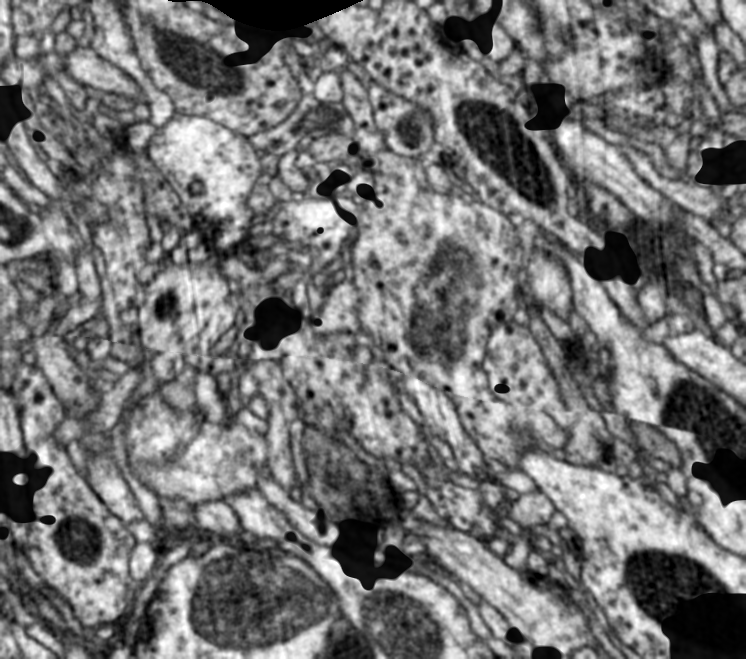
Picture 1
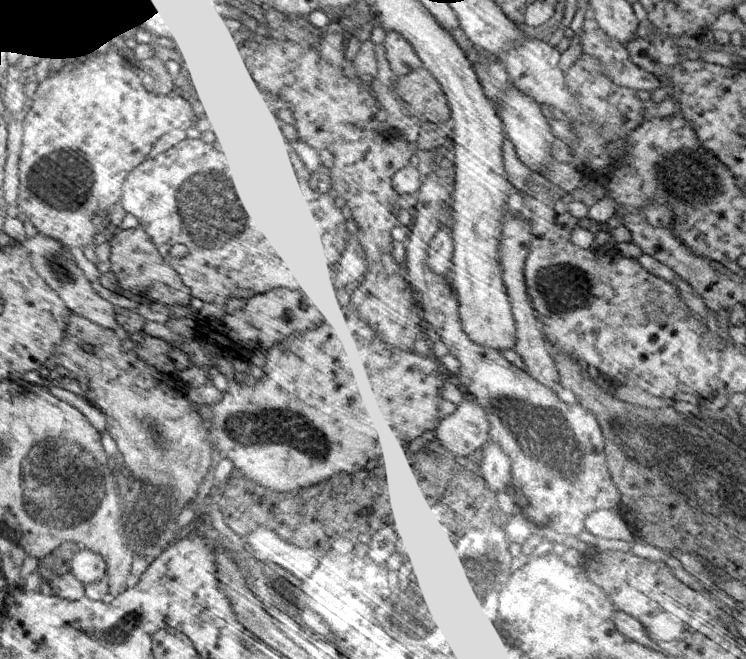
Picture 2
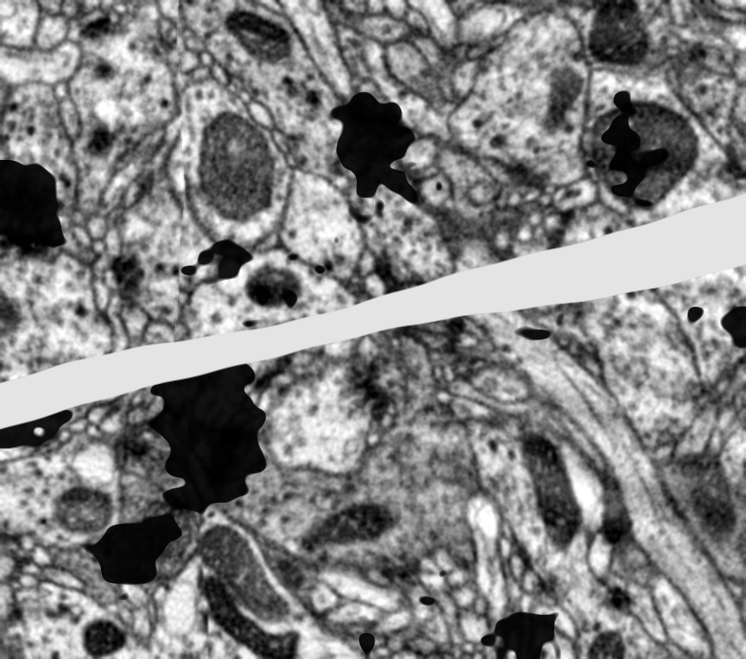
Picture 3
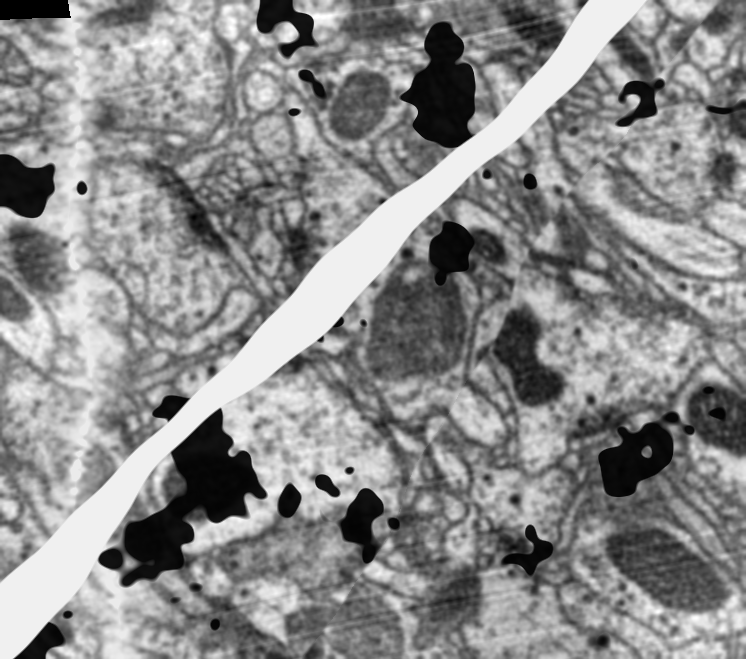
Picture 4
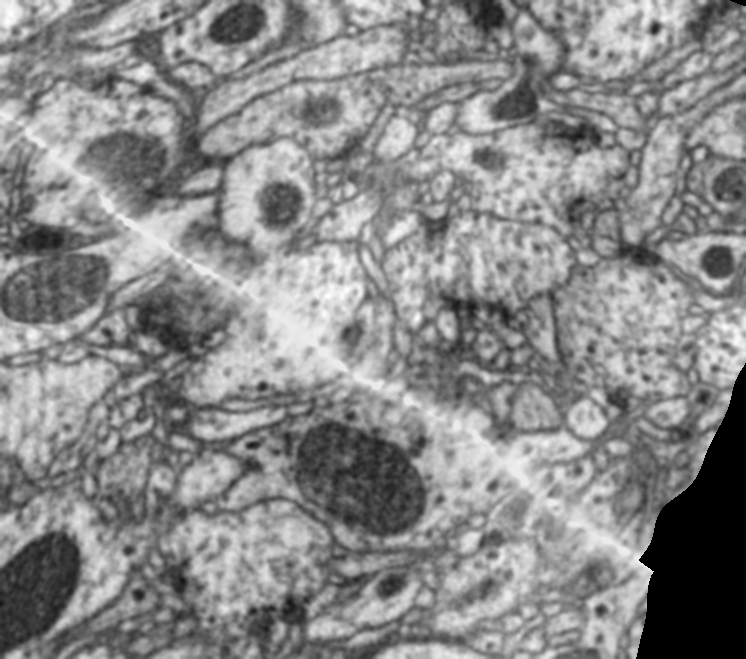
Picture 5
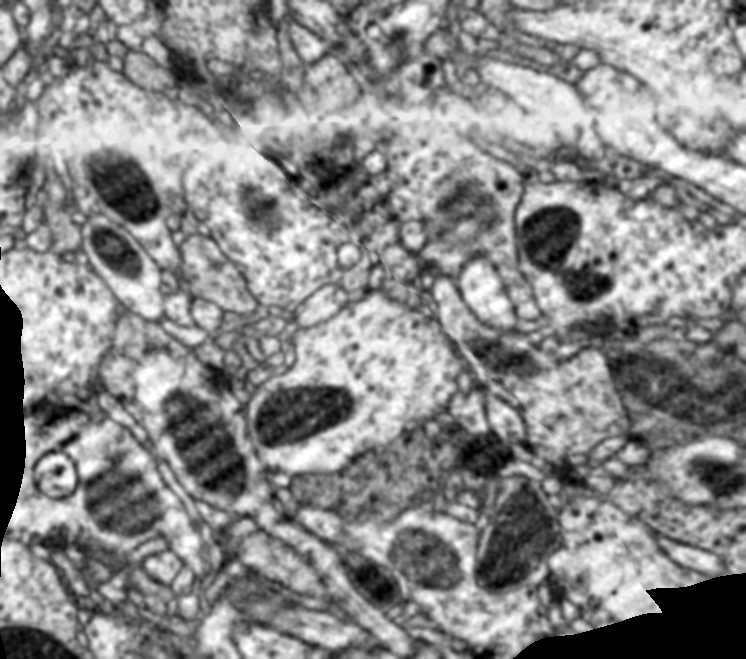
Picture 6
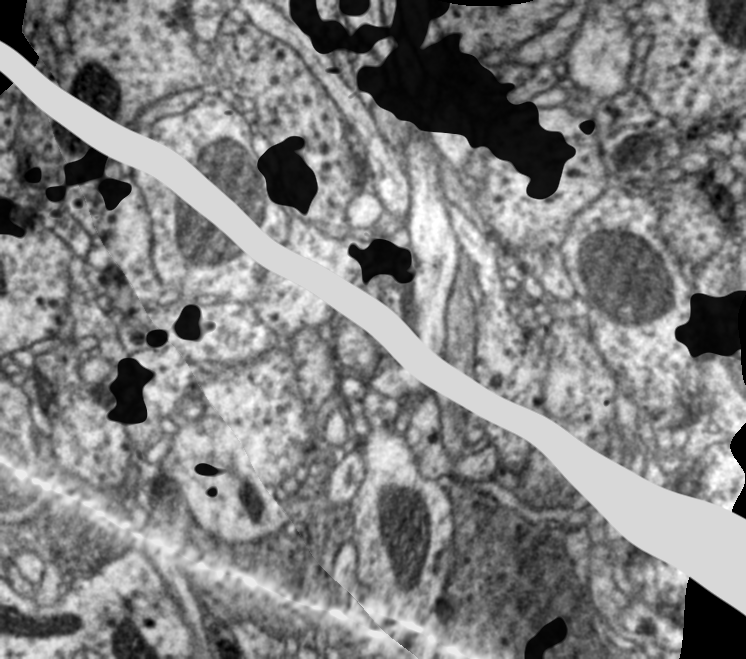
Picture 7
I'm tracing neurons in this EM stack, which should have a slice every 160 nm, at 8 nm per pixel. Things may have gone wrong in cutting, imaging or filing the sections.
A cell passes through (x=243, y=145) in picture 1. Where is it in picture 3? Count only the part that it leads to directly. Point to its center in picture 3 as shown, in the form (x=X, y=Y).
(x=240, y=181)

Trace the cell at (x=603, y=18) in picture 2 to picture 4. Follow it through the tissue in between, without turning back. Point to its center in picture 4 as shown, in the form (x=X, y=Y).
(x=691, y=248)

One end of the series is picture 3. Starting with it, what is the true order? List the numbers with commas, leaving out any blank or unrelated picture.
3, 7, 2, 6, 4, 5, 1

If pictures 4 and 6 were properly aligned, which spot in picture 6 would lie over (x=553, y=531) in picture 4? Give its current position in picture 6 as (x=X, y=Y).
(x=599, y=436)

